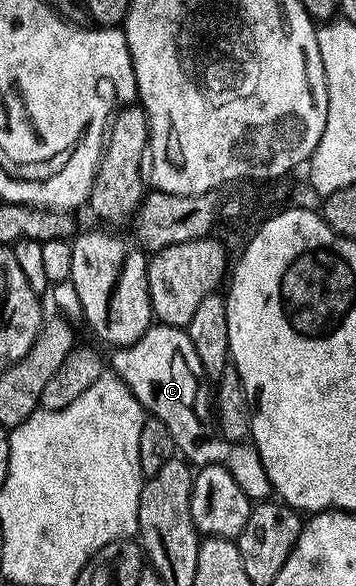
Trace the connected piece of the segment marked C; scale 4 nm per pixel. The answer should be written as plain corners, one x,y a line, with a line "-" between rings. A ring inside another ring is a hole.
153,324
140,341
117,348
112,354
113,374
121,377
131,393
155,419
164,422
177,452
195,466
221,463
233,474
240,489
253,502
263,502
273,494
258,448
251,442
230,444
214,432
212,399
200,357
183,328

